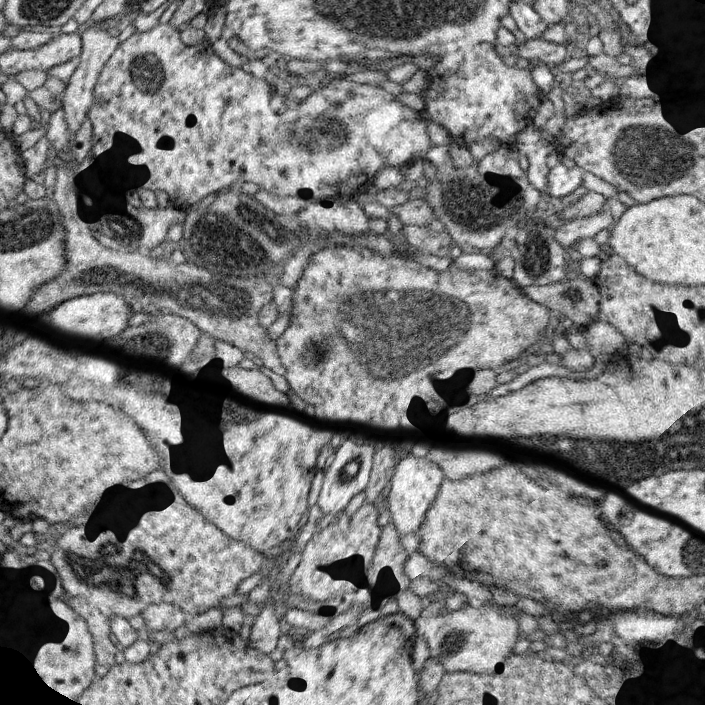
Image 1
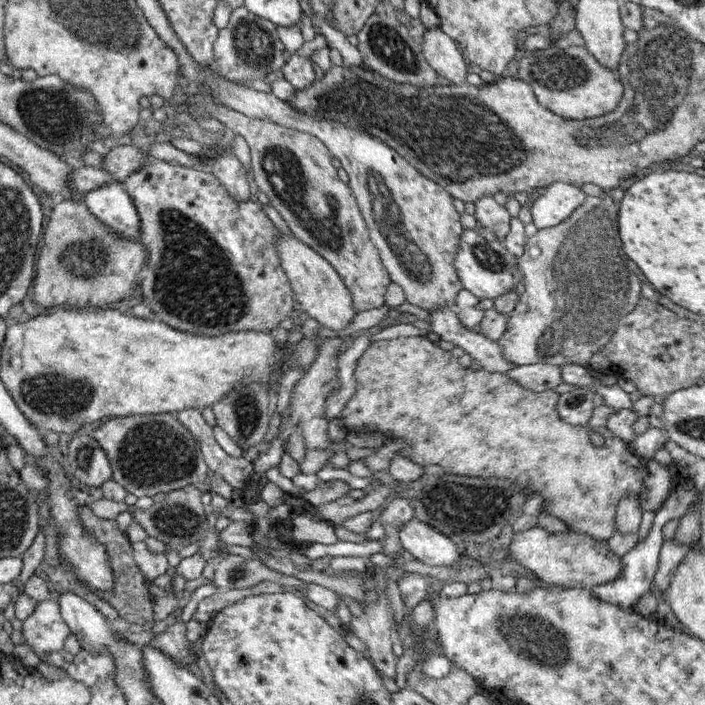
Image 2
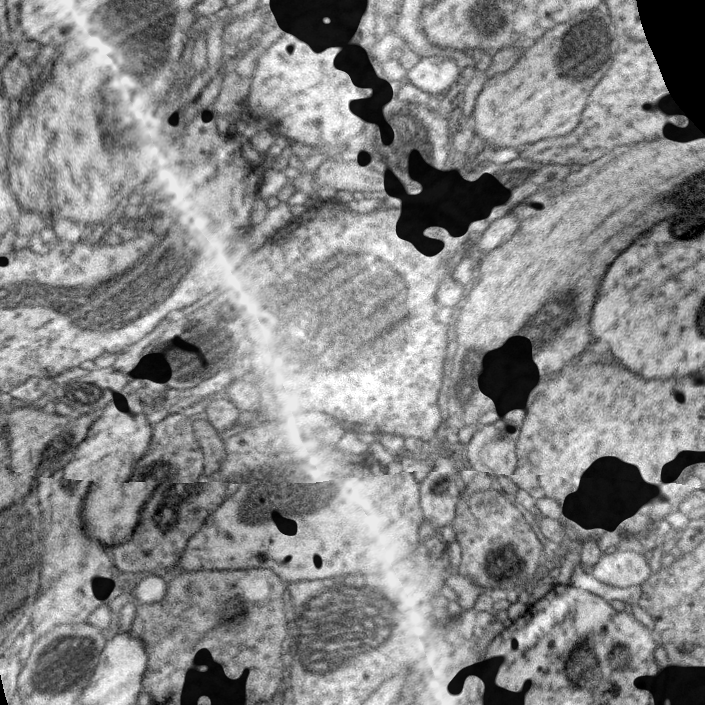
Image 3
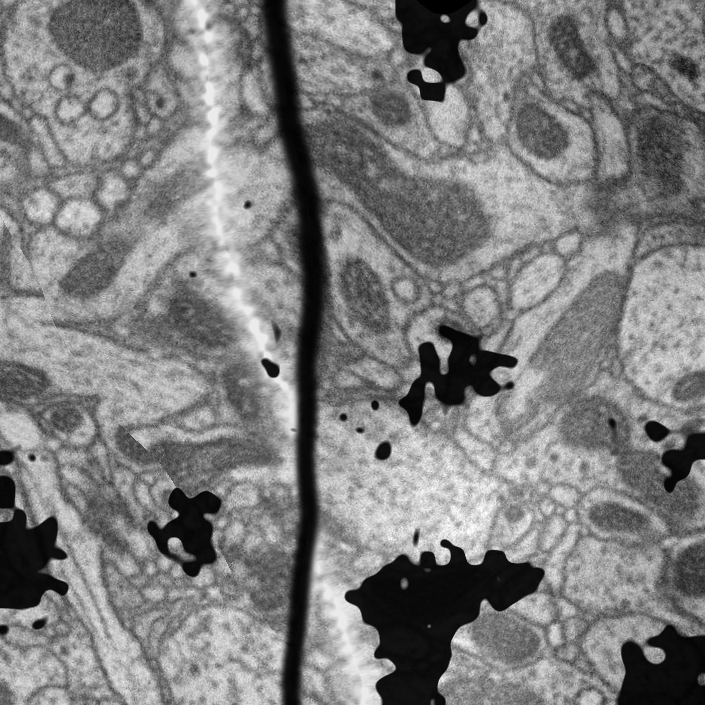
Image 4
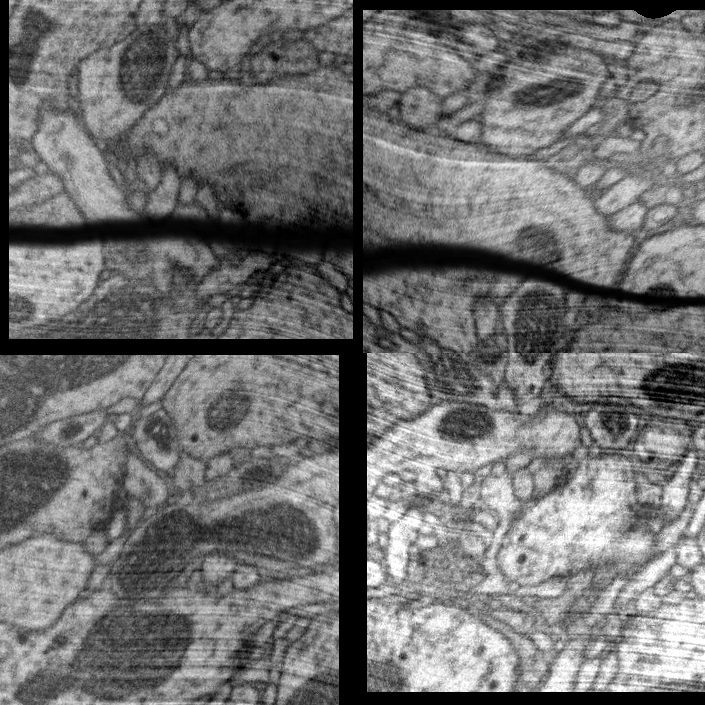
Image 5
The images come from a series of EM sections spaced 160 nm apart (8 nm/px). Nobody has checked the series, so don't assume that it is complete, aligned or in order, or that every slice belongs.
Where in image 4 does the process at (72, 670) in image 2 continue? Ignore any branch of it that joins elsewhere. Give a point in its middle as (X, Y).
(86, 679)

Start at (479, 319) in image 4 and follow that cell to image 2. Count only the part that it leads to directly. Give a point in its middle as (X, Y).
(491, 215)

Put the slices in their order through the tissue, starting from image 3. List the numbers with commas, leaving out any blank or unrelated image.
3, 1, 5, 4, 2

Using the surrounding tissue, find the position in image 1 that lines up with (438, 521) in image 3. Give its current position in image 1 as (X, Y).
(303, 531)

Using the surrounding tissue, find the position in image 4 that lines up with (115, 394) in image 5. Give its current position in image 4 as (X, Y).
(546, 476)

